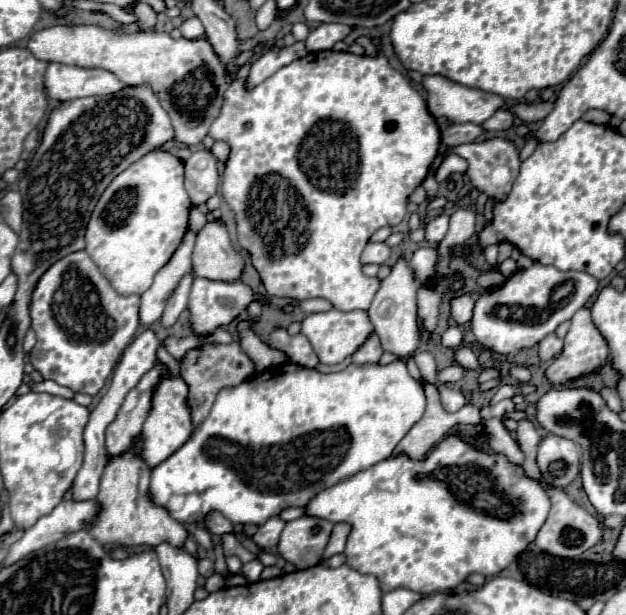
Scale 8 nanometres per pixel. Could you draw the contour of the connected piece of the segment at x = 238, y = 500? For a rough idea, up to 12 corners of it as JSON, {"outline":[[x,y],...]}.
{"outline":[[405,360],[223,388],[153,468],[177,522],[263,524],[391,456]]}

